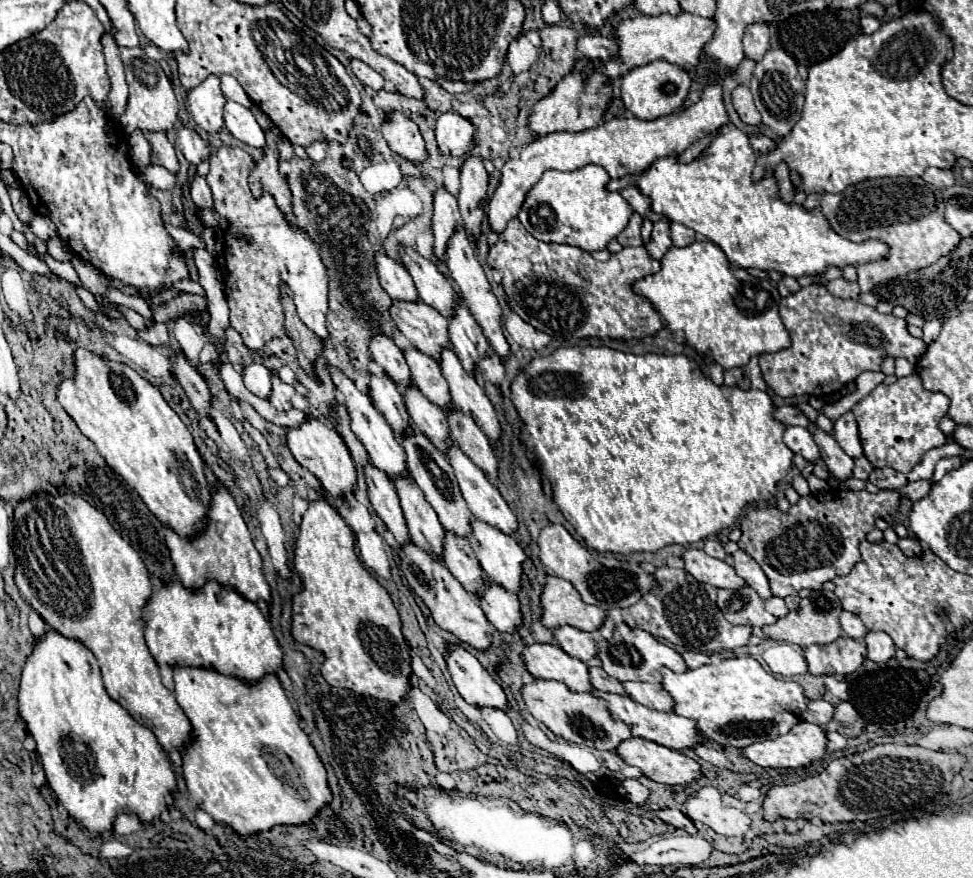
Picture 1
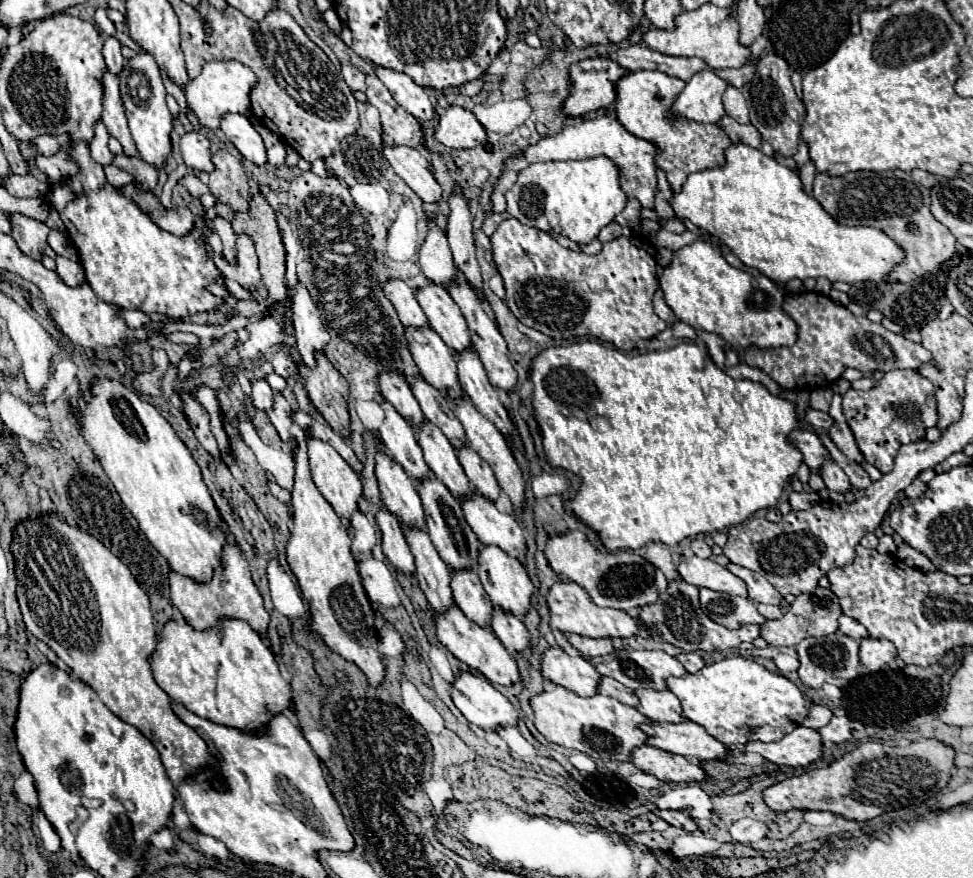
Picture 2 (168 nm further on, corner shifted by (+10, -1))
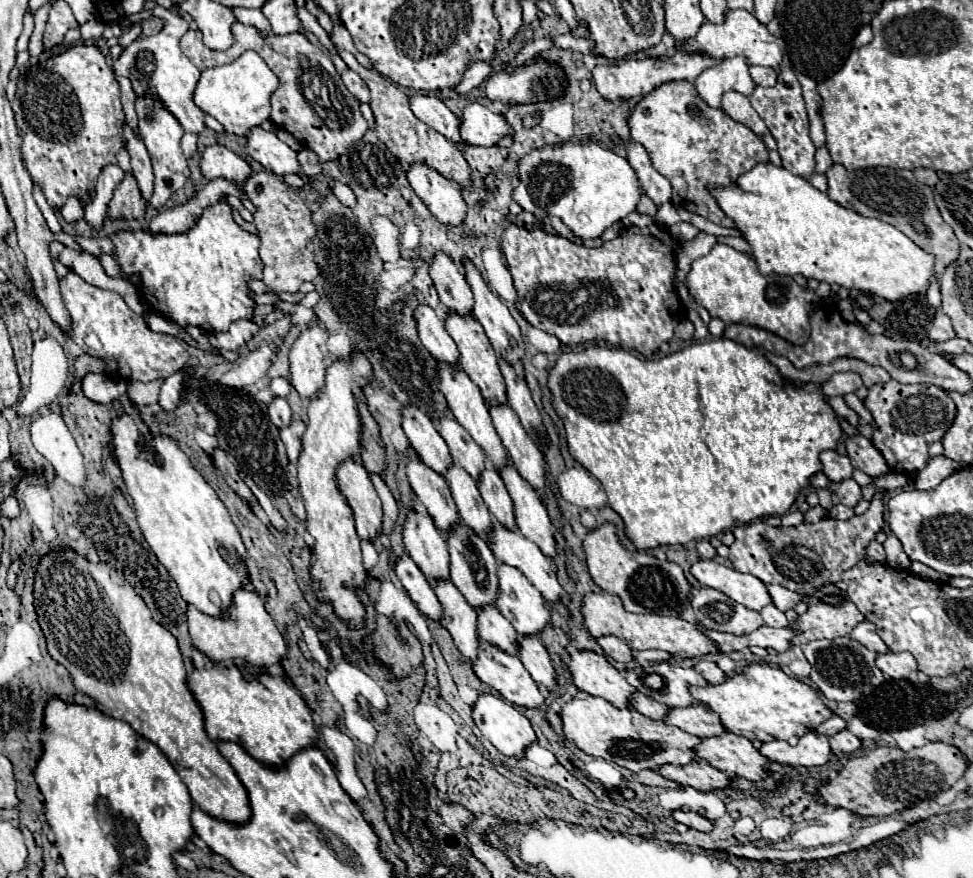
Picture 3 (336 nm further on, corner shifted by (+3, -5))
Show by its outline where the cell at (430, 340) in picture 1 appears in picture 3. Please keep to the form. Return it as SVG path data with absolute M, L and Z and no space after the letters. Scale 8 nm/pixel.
M438 362L438 368L436 368L436 374L438 374L438 386L448 402L448 408L452 410L452 414L456 416L456 420L470 432L470 436L476 440L478 446L482 446L482 450L490 456L490 460L494 462L496 470L498 466L506 466L510 464L508 460L508 454L500 442L500 436L496 434L494 426L492 426L492 418L488 414L488 406L480 394L480 388L470 380L470 376L462 370L462 368L456 368L452 364L446 364L446 362Z

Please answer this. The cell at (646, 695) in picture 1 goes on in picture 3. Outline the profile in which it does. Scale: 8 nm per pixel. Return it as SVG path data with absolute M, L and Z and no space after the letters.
M686 706L686 708L668 708L668 714L664 718L666 724L678 726L680 730L694 734L698 738L716 736L722 734L722 726L718 726L718 718L710 714L710 710L702 706Z

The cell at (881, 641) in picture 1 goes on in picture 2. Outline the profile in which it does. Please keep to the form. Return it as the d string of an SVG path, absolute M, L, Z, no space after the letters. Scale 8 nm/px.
M863 638L861 640L861 650L859 658L865 666L873 670L885 670L891 666L897 658L897 648L889 640L873 640L873 638Z

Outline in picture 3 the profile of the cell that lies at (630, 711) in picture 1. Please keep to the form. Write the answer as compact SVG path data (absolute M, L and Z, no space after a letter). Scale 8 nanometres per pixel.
M730 732L702 738L702 742L692 748L692 752L694 758L706 760L710 766L722 770L730 778L742 776L746 780L762 780L770 762L752 746L750 740Z

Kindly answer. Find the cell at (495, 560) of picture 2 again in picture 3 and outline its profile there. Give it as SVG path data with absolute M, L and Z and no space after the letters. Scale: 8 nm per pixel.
M500 564L498 568L498 598L496 606L502 616L516 628L518 634L538 634L550 614L544 608L544 596L516 568Z

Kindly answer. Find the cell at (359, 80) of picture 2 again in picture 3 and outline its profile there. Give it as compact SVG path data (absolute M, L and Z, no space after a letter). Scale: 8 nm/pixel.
M352 70L342 72L342 80L346 84L346 88L360 100L360 102L370 102L370 90L366 86L366 82Z

